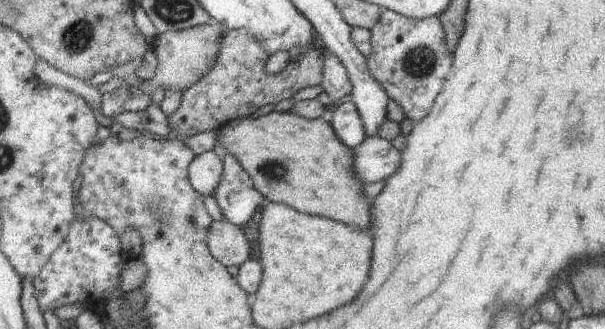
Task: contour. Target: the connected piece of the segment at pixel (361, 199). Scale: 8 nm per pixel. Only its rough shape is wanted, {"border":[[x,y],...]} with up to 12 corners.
{"border":[[238,117],[215,150],[271,203],[372,227],[329,118]]}

